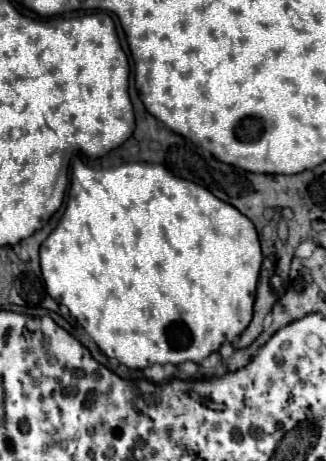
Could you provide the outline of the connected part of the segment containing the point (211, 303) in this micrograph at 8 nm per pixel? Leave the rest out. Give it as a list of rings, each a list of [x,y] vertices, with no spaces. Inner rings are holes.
[[[74,160],[64,218],[58,222],[56,230],[40,247],[41,273],[48,294],[54,300],[60,300],[70,310],[70,314],[76,316],[78,324],[90,334],[90,338],[100,346],[100,350],[108,358],[114,358],[128,368],[140,368],[140,370],[152,364],[178,366],[186,360],[192,360],[198,364],[204,358],[208,358],[212,352],[218,352],[222,344],[232,342],[236,336],[240,336],[252,320],[260,266],[262,266],[262,250],[260,250],[258,234],[256,234],[254,224],[244,214],[240,214],[234,206],[218,200],[206,188],[190,180],[172,176],[160,164],[146,164],[146,162],[132,162],[132,164],[122,164],[122,166],[106,169],[94,169],[84,166],[80,160]]]

